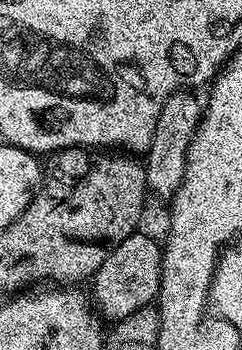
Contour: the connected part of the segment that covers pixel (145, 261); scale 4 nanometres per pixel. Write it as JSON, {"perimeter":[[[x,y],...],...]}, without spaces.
{"perimeter":[[[137,232],[126,236],[102,260],[94,275],[96,291],[90,298],[101,319],[119,320],[138,312],[138,308],[153,305],[160,293],[160,265],[162,264],[162,246],[148,234]]]}

